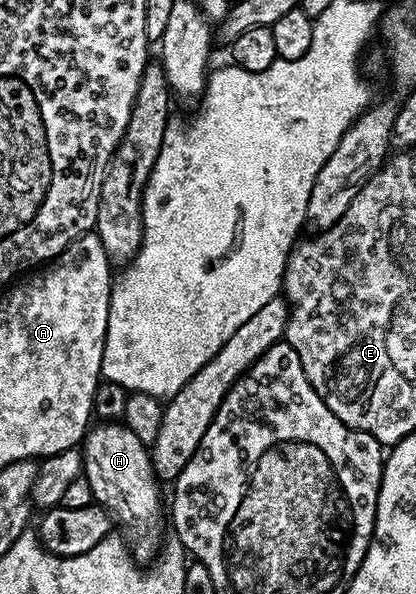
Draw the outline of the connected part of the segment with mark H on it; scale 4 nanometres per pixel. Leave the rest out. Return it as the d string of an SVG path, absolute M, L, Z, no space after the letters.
M100 422L97 425L97 428L96 425L89 427L82 441L82 474L90 482L92 499L105 508L118 528L121 528L119 531L133 560L155 561L166 536L166 508L160 505L162 484L152 468L149 445L139 441L137 435L123 423Z

